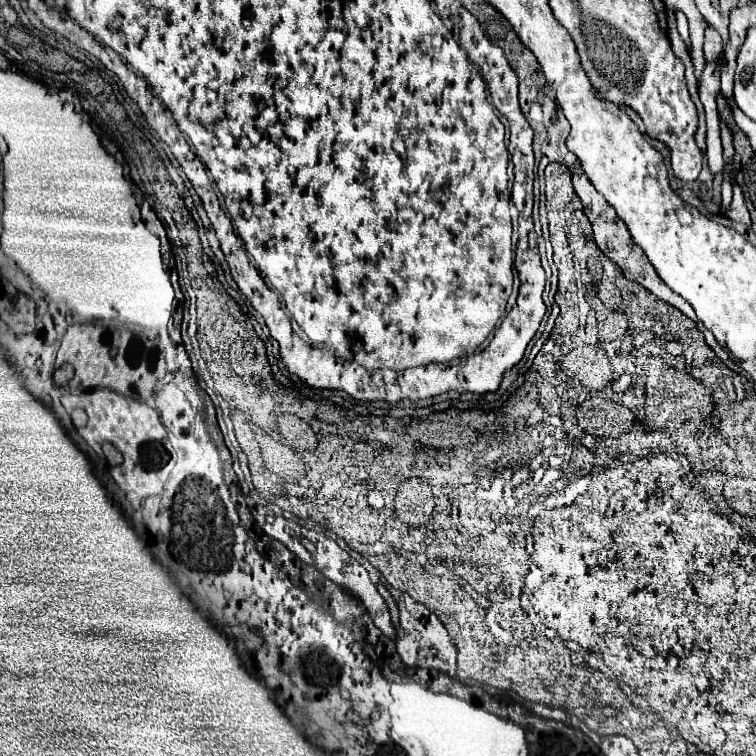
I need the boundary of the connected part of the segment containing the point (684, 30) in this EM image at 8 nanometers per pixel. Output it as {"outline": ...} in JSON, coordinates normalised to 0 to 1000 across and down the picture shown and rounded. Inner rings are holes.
{"outline":[[[896,13],[893,19],[896,19],[896,40],[898,40],[898,45],[901,45],[901,50],[903,50],[906,61],[909,61],[909,71],[914,74],[914,56],[911,56],[911,37],[909,37],[909,24],[906,24],[906,19],[903,19],[901,13]]]}

